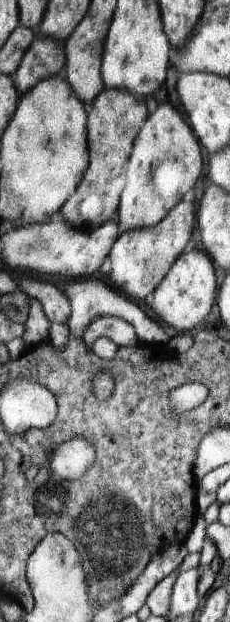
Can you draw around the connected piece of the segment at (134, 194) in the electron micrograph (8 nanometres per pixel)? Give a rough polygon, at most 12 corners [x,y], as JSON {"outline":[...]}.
{"outline":[[168,103],[125,165],[120,234],[160,223],[202,171],[199,141]]}

